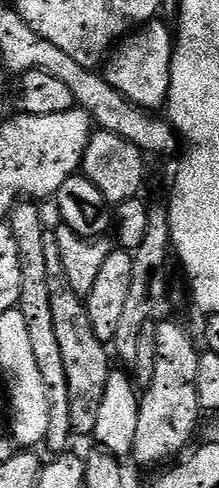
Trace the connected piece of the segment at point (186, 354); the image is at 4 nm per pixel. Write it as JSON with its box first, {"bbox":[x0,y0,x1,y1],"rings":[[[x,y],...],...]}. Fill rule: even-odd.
{"bbox":[131,320,202,465],"rings":[[[164,320],[155,325],[156,361],[154,378],[150,386],[143,389],[138,410],[138,434],[134,434],[134,446],[131,459],[140,464],[167,465],[171,456],[179,457],[184,447],[192,440],[196,432],[196,423],[202,417],[198,398],[198,362],[200,352],[198,344],[180,324]]]}

